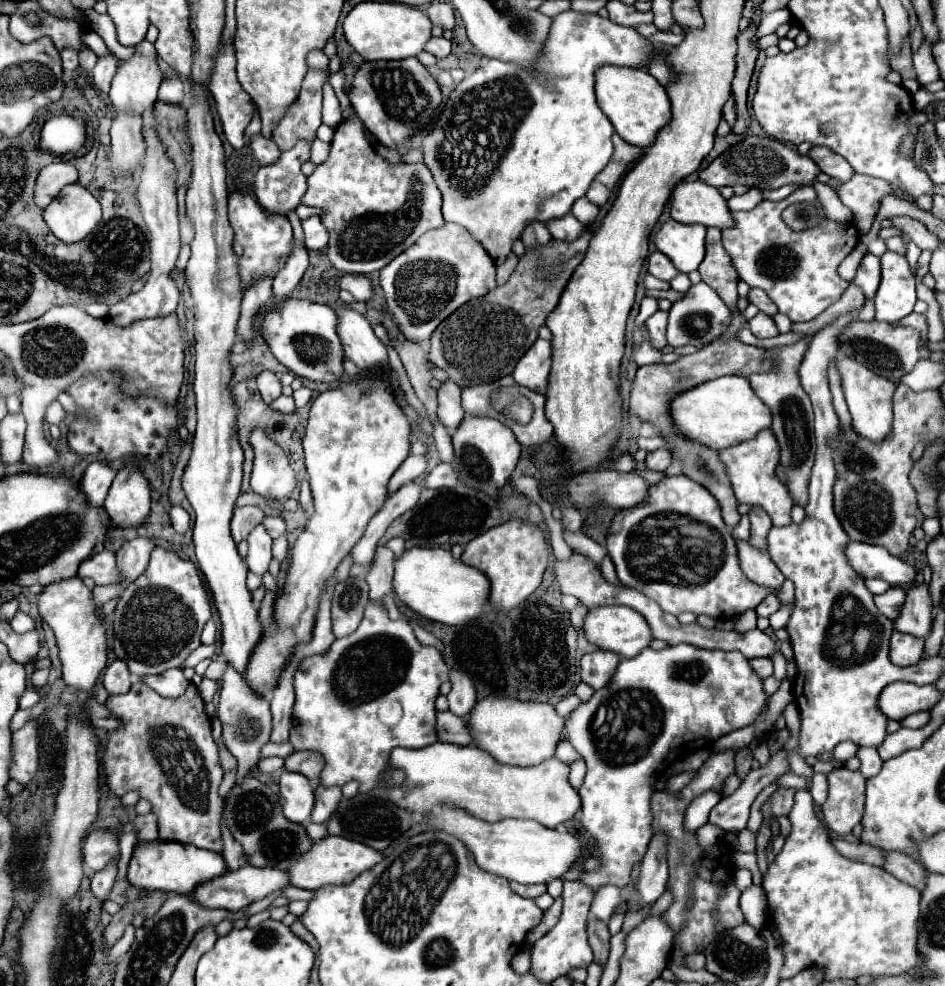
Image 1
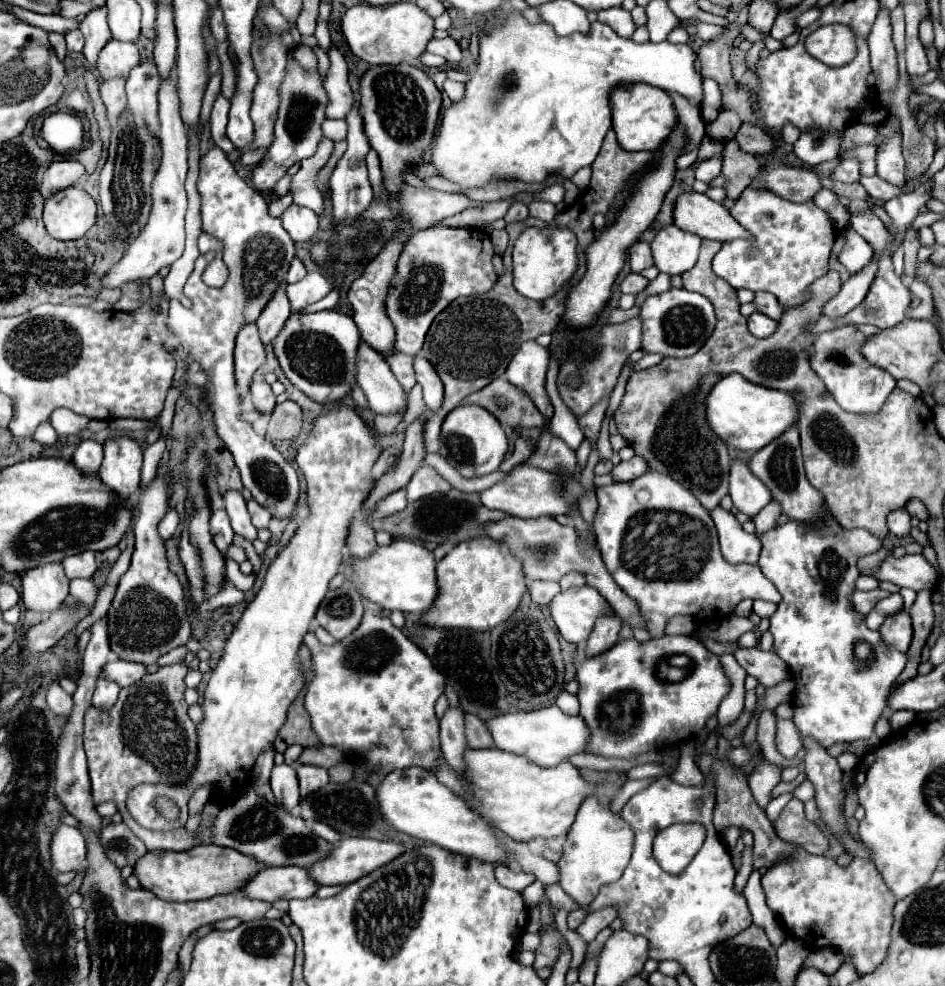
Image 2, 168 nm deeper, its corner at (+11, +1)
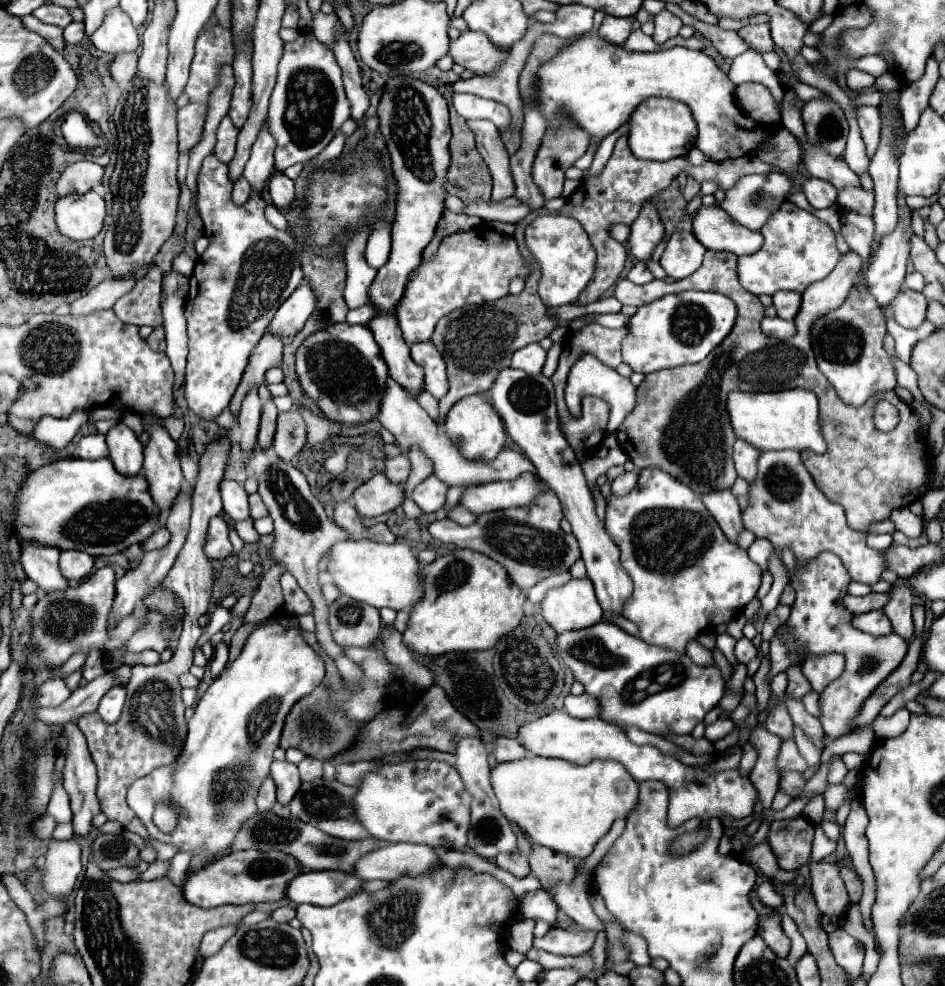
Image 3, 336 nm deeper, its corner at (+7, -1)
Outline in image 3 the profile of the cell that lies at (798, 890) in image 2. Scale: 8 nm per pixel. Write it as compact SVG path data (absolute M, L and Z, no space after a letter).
M833 756L832 759L830 760L830 770L827 778L828 782L843 781L847 773L848 769L842 762L841 757Z

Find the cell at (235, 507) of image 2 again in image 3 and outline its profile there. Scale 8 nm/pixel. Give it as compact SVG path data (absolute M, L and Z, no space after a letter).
M222 480L220 484L220 494L224 502L224 510L236 520L248 520L250 518L250 506L248 506L248 494L242 484L234 480Z

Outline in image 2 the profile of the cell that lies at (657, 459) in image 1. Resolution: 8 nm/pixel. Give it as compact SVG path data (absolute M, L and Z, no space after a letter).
M634 456L632 460L620 462L618 466L614 466L612 478L614 478L614 482L630 482L630 480L642 476L646 470L648 470L646 460L642 456Z

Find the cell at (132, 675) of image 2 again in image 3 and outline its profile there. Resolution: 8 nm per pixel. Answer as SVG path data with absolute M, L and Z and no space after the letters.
M106 672L92 682L88 682L84 688L76 688L72 696L58 708L38 708L36 716L44 718L44 722L52 724L66 724L72 722L88 712L94 712L98 708L98 700L114 686L118 686L120 680L114 672Z

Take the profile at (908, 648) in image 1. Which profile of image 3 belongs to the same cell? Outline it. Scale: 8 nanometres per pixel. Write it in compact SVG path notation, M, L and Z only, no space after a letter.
M892 586L892 598L888 606L884 606L884 614L892 622L892 630L900 634L904 640L910 640L914 634L914 622L912 622L912 590L908 586Z

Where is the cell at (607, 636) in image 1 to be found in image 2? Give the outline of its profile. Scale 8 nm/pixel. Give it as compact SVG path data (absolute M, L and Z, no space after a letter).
M592 586L568 588L552 598L548 610L560 636L574 644L584 644L600 614L612 612L610 604Z

